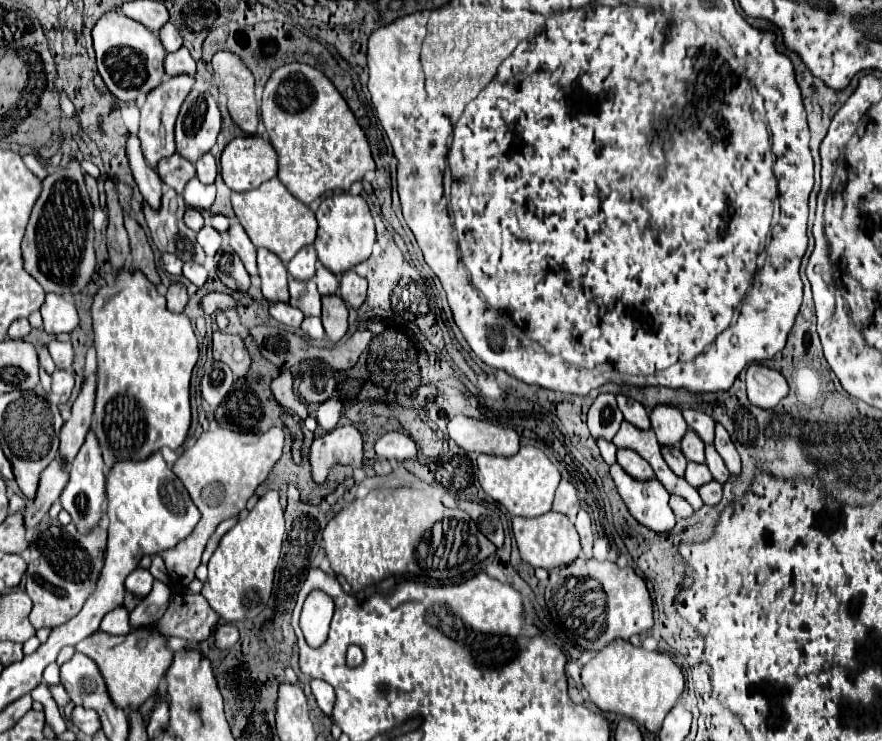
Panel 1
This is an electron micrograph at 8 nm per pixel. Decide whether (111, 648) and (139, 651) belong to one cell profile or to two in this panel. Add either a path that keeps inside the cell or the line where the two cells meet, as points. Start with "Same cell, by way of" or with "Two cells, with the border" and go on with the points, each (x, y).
Same cell, by way of (121, 655)

